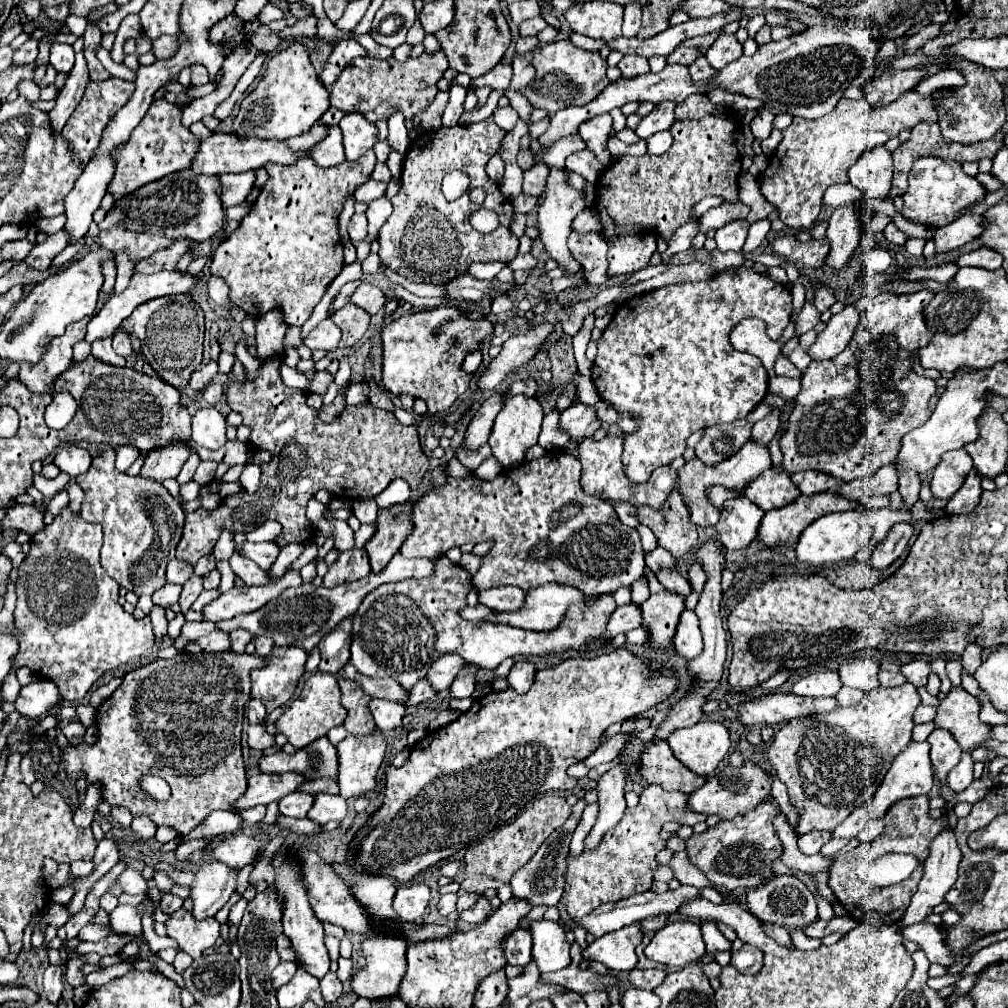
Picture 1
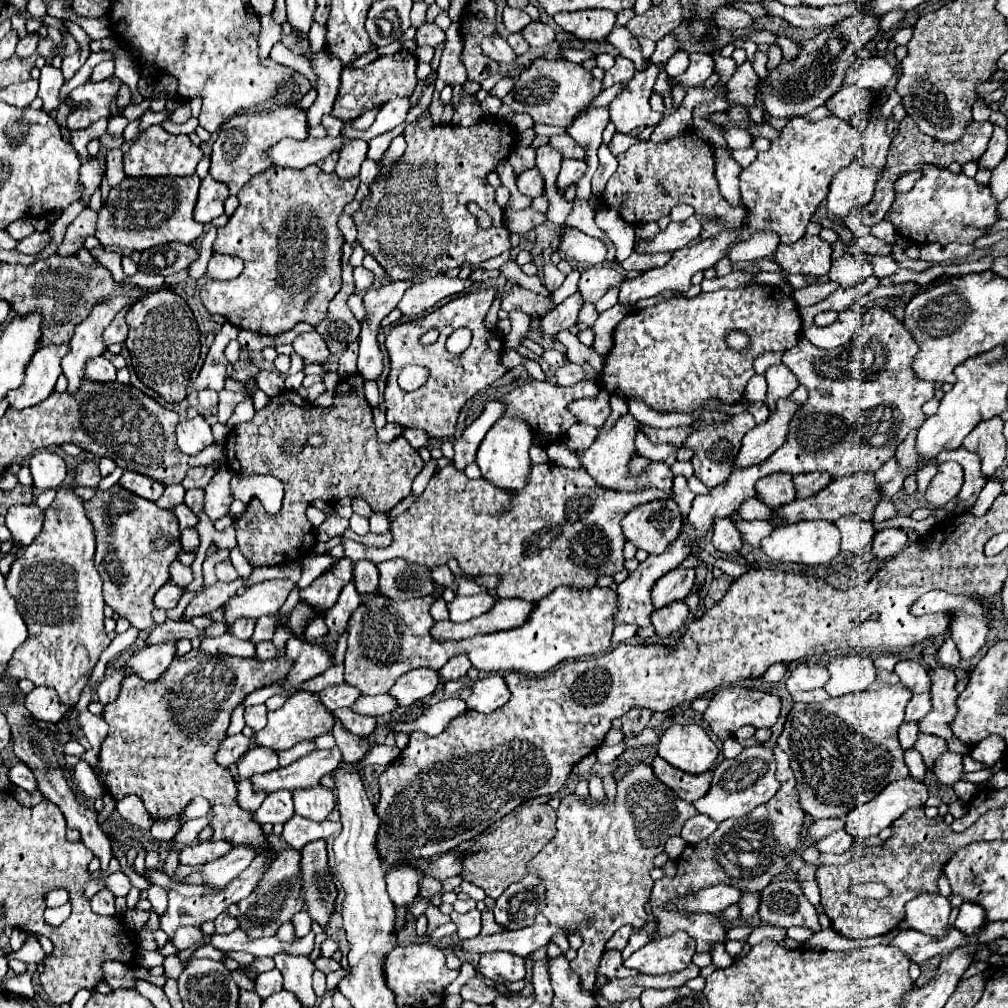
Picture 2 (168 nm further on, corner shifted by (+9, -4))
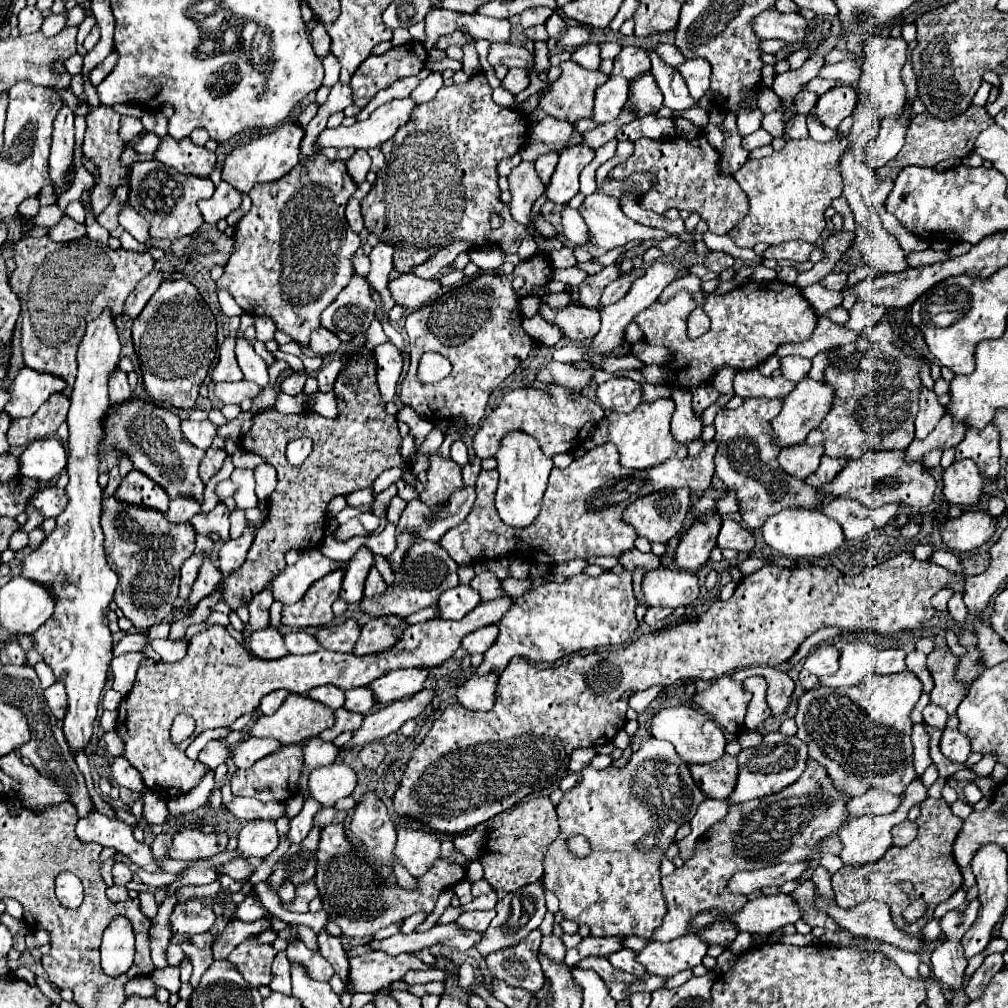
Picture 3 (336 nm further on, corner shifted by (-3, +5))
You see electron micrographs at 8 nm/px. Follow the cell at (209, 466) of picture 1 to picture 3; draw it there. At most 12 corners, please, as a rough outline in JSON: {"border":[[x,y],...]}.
{"border":[[215,438],[205,452],[199,476],[207,482],[221,470],[225,438]]}

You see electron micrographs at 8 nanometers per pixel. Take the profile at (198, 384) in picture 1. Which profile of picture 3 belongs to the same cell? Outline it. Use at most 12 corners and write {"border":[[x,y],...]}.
{"border":[[239,316],[231,318],[231,334],[223,342],[213,382],[239,382],[243,372],[235,358]]}

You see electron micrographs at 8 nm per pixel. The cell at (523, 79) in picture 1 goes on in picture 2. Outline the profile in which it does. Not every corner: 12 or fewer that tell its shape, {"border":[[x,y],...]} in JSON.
{"border":[[497,33],[483,41],[483,51],[497,63],[517,59]]}

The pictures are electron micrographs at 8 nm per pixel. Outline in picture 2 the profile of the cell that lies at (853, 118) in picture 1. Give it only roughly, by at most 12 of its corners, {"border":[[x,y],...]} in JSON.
{"border":[[791,119],[741,171],[749,231],[805,235],[861,155],[849,119]]}

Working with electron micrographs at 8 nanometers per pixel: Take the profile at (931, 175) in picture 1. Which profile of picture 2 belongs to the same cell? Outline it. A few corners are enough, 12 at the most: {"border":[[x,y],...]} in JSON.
{"border":[[925,165],[885,219],[913,243],[973,243],[987,185]]}

